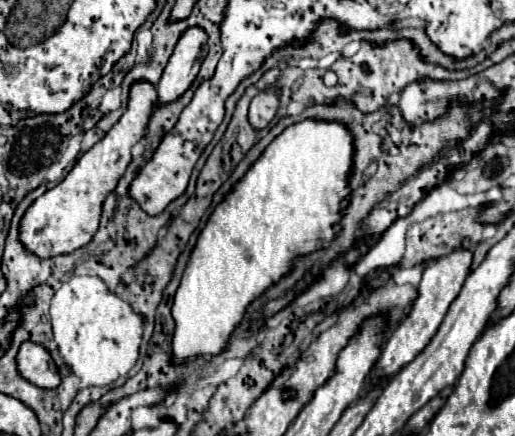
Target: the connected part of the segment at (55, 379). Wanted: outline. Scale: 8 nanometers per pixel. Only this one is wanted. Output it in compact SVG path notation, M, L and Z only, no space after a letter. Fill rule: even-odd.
M25 341L17 353L17 367L21 375L43 389L55 389L61 383L59 371L55 361L51 359L49 351L33 341Z

